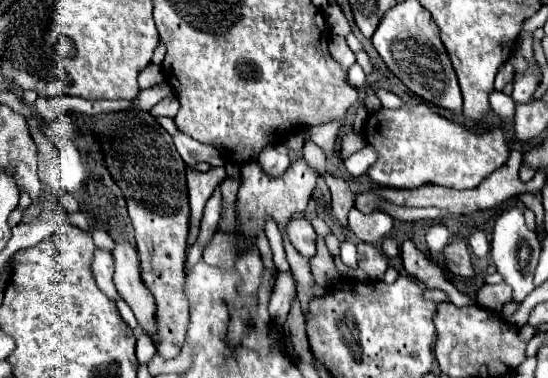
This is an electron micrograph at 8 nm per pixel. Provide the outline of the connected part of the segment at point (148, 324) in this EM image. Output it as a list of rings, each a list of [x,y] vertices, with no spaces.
[[[117,240],[113,248],[115,274],[113,282],[123,300],[131,306],[137,322],[155,340],[155,298],[139,278],[139,260],[135,246],[127,240]]]

